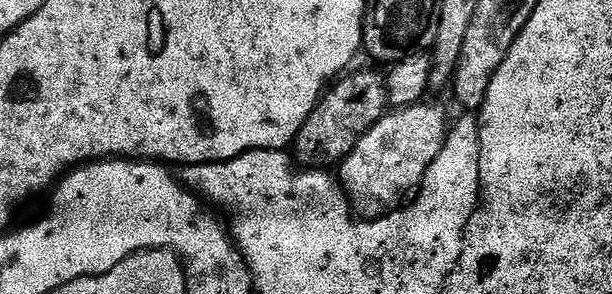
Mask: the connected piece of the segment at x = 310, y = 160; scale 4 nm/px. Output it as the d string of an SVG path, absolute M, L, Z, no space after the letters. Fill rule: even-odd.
M355 71L337 78L320 96L320 102L312 110L310 117L306 117L294 144L294 159L301 168L335 168L358 145L359 139L389 110L385 76L376 71Z

